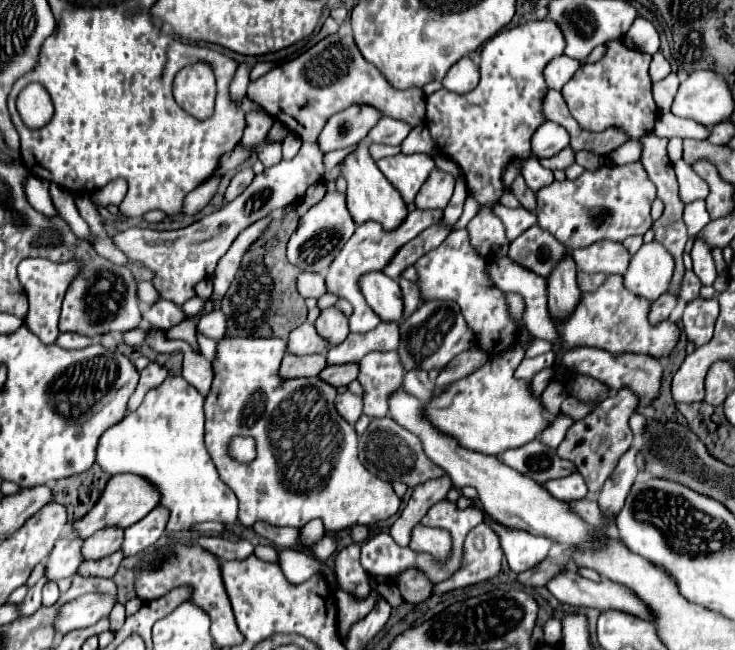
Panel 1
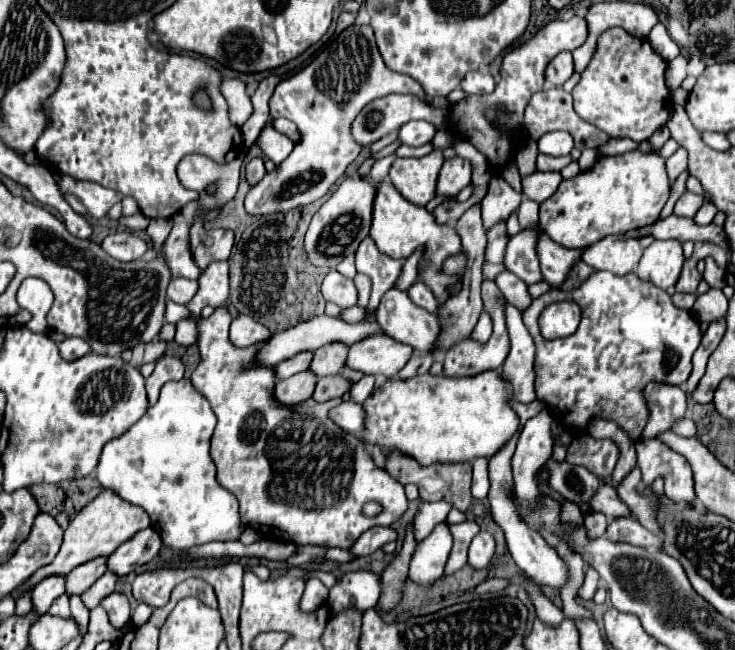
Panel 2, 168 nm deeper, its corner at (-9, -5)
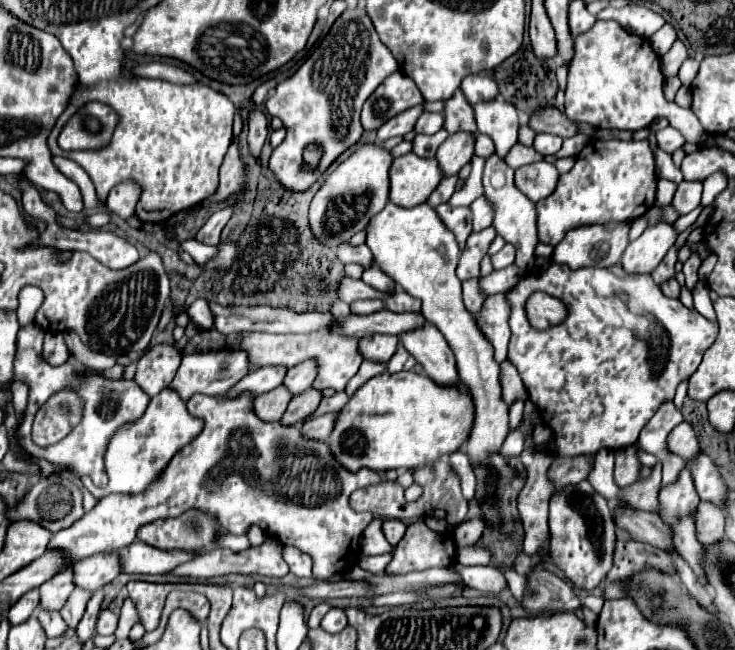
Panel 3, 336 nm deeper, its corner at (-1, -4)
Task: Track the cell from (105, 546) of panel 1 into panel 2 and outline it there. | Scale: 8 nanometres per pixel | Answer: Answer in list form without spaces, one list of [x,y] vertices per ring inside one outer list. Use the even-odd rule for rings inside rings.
[[[98,557],[88,563],[82,563],[82,567],[76,567],[74,571],[70,571],[66,577],[66,593],[82,595],[82,591],[86,591],[96,579],[100,579],[102,573],[106,573],[106,559],[108,557]]]

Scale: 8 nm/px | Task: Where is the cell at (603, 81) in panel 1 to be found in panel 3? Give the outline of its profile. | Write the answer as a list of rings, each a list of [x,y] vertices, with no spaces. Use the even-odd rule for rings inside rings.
[[[598,20],[588,32],[576,36],[576,54],[568,68],[566,116],[576,122],[588,122],[602,130],[640,130],[656,118],[666,118],[670,126],[682,132],[686,142],[696,144],[702,126],[692,110],[680,108],[664,98],[664,76],[660,58],[646,38],[626,32],[614,20]]]

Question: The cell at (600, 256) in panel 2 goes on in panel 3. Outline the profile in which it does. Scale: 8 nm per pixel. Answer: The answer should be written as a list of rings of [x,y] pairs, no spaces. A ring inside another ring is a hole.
[[[608,222],[608,224],[588,224],[578,226],[566,234],[566,238],[554,248],[552,262],[566,264],[568,268],[584,268],[584,266],[614,266],[622,258],[622,250],[628,246],[628,222]]]

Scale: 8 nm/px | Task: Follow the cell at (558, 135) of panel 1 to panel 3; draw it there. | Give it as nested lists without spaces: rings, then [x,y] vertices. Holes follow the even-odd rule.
[[[536,134],[534,140],[534,148],[542,154],[542,156],[554,156],[562,146],[562,138],[554,136],[554,134]]]

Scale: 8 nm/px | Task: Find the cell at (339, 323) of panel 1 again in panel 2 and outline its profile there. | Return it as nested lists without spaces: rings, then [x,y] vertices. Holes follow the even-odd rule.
[[[340,341],[328,343],[328,345],[320,347],[318,351],[314,351],[314,359],[312,359],[310,369],[320,377],[336,375],[346,365],[346,355],[348,355],[346,343],[340,343]]]

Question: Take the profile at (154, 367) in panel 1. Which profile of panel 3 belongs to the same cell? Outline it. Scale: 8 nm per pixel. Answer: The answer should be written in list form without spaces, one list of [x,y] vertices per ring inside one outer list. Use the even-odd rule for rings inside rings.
[[[174,344],[150,346],[136,362],[134,380],[148,396],[156,396],[170,384],[180,362],[182,352]]]

